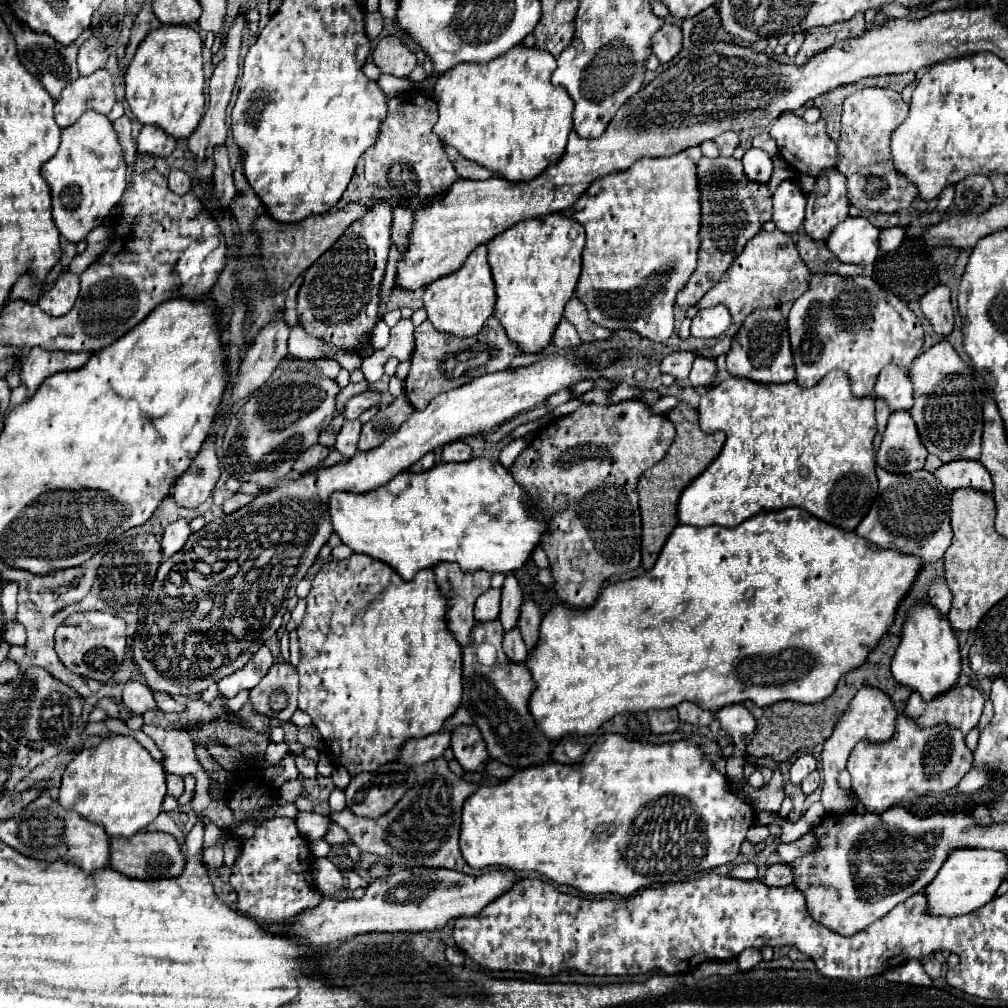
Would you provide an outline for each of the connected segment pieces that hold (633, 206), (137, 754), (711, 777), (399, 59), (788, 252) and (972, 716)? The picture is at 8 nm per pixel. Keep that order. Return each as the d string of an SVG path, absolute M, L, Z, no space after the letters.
M678 153L674 157L656 157L656 159L642 159L636 161L630 169L622 171L622 173L614 173L614 175L606 175L596 179L590 189L574 203L574 213L572 219L576 219L578 223L584 225L586 229L586 245L582 251L582 275L578 279L576 285L576 297L584 303L586 311L588 311L588 319L592 319L594 323L606 327L606 329L634 329L640 335L652 339L652 341L666 341L672 331L674 331L674 297L678 293L678 289L682 289L682 285L686 285L690 273L694 271L696 265L696 253L698 253L698 229L700 229L700 221L698 221L698 177L696 177L696 169L694 169L694 161L688 159L684 153Z
M114 735L96 747L82 747L74 755L66 765L58 803L86 821L102 825L110 837L132 837L158 817L164 795L162 765L134 737Z
M604 733L596 739L596 743L590 747L590 751L584 755L584 759L574 765L544 763L544 765L536 765L536 767L526 767L504 783L480 787L476 793L472 793L464 801L464 807L462 807L460 851L462 851L462 857L466 859L466 863L474 869L498 867L498 869L514 869L514 871L536 871L556 883L570 885L588 895L614 893L620 897L628 897L642 887L684 881L690 875L696 875L696 873L702 873L702 871L708 871L718 865L734 861L740 853L740 843L744 841L750 825L754 825L754 809L748 803L744 803L742 799L738 799L738 795L732 791L732 785L726 783L726 777L720 775L704 759L697 744L689 740L681 740L652 745L649 742L628 741L626 737L622 737L618 733Z
M386 35L384 39L380 39L372 57L382 73L394 77L408 77L418 63L416 53L396 35Z
M774 229L772 233L760 231L746 243L746 249L736 257L734 265L726 271L724 279L718 285L714 285L706 293L706 297L702 297L698 307L712 307L724 303L728 305L734 323L742 325L746 317L756 309L772 309L796 301L802 293L806 293L808 285L810 269L800 259L792 237L778 229Z
M954 685L932 701L924 701L918 692L912 692L904 713L918 725L938 725L942 721L956 725L966 735L980 719L984 709L984 695L970 685Z

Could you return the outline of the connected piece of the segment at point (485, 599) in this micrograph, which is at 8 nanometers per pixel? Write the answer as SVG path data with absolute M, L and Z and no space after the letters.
M488 589L476 599L474 619L476 621L494 621L500 613L500 589Z

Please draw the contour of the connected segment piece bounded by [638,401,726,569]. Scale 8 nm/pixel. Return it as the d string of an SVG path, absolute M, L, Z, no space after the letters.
M680 401L678 407L666 413L666 417L676 427L674 443L670 445L668 453L662 461L658 461L652 469L644 471L638 479L638 495L640 495L640 515L642 515L642 565L644 569L652 569L660 549L664 547L668 535L678 525L676 519L676 503L680 497L680 491L698 477L722 451L726 435L722 431L716 433L704 433L698 427L698 411L694 407L688 407L688 403Z

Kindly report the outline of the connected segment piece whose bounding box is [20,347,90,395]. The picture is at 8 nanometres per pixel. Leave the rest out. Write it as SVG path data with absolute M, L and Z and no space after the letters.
M32 347L28 357L22 361L20 379L26 385L28 393L32 395L46 377L58 371L80 369L88 357L90 357L88 351L70 353L70 351L46 351L42 347Z

